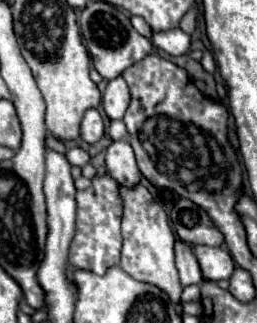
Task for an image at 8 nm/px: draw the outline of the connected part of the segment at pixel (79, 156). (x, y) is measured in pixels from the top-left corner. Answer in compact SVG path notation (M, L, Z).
M71 148L71 150L67 152L67 160L69 160L71 164L75 164L75 166L85 166L91 158L89 158L89 154L87 154L85 150L81 150L81 148Z

